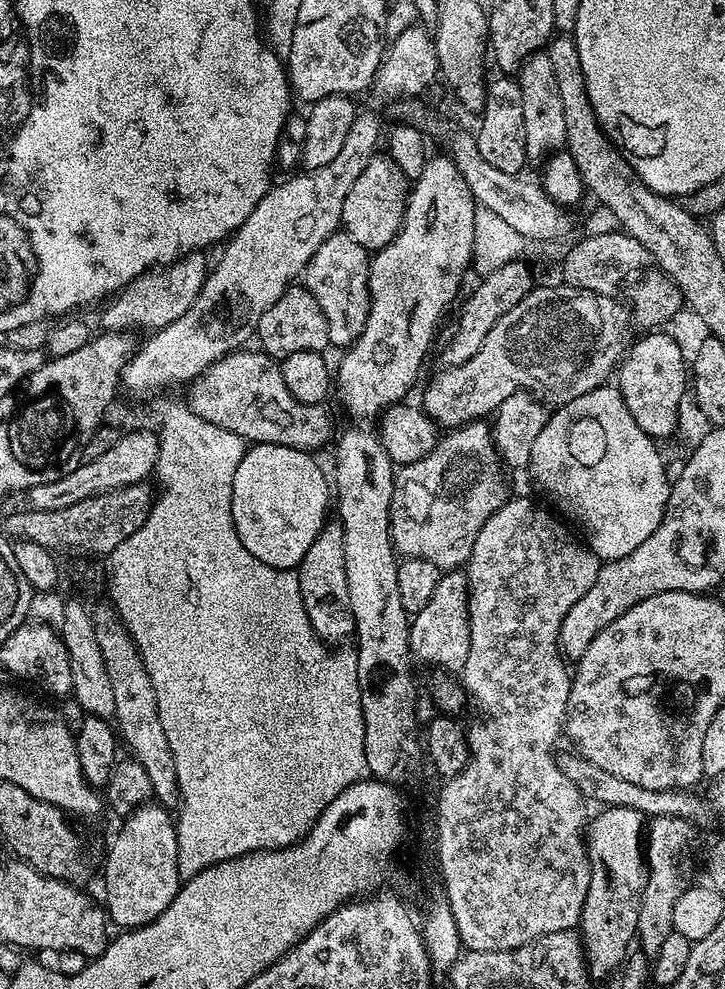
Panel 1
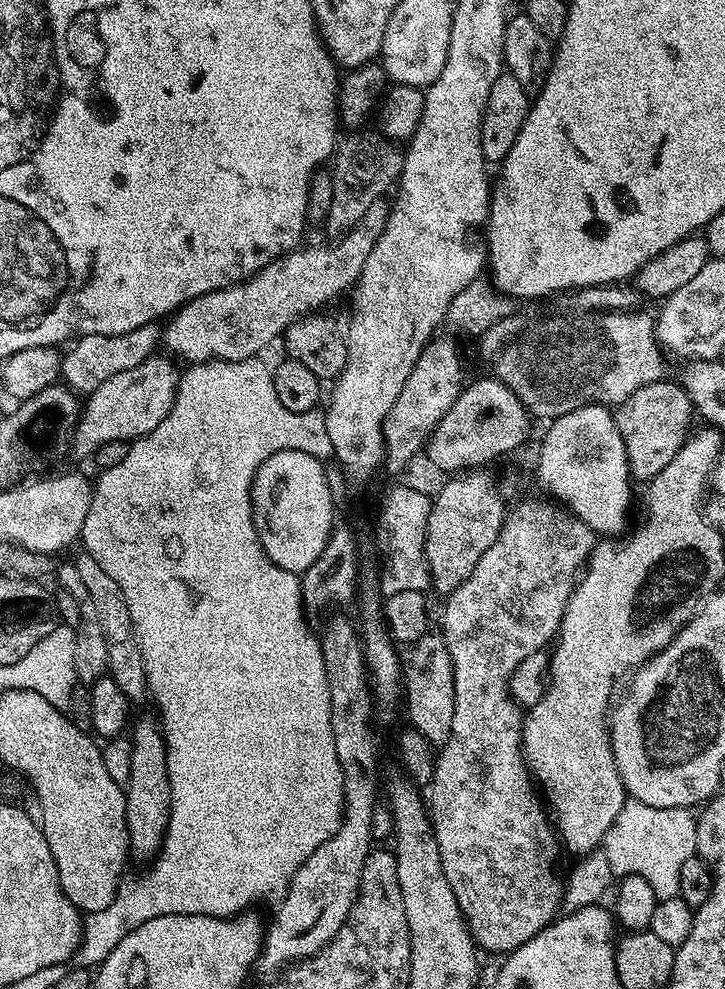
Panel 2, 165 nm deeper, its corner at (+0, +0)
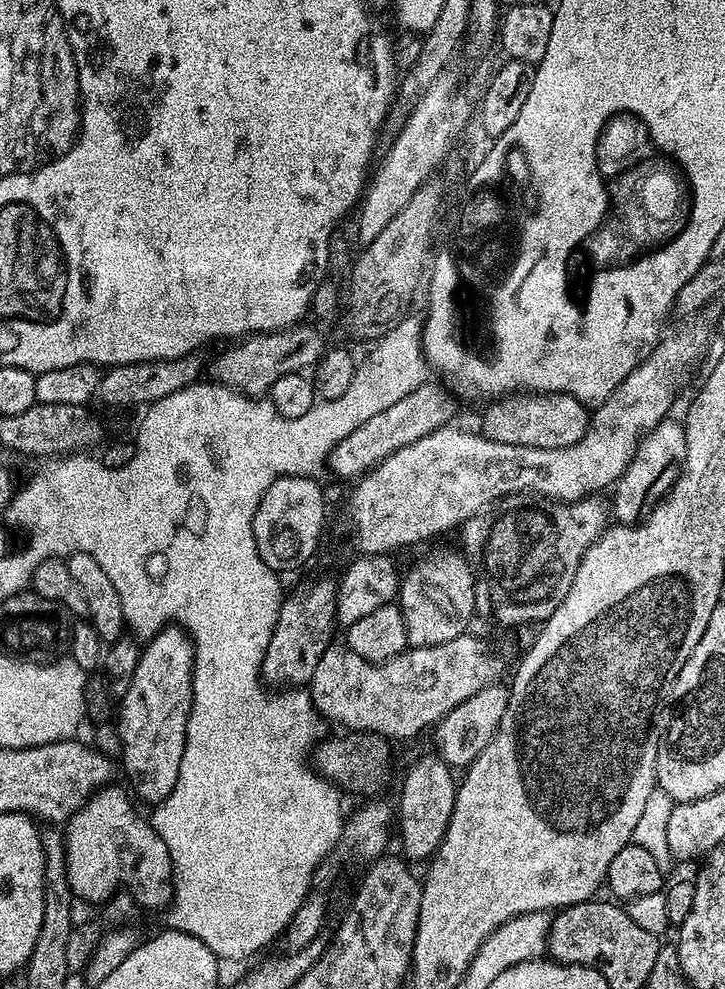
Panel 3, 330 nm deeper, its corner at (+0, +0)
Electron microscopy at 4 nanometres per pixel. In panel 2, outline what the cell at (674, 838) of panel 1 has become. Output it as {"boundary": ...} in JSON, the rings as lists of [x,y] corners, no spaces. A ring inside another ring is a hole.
{"boundary":[[[628,798],[604,835],[600,849],[606,854],[615,877],[641,876],[649,882],[656,898],[661,901],[679,895],[683,863],[686,858],[695,855],[696,846],[696,819],[689,809],[652,807]]]}

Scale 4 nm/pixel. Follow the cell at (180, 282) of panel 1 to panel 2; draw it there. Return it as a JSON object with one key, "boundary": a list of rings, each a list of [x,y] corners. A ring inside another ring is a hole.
{"boundary":[[[156,322],[138,326],[138,330],[130,330],[130,334],[90,334],[73,339],[60,358],[60,380],[77,394],[93,392],[106,378],[114,378],[114,374],[122,374],[122,370],[131,370],[138,362],[146,362],[157,351],[161,340],[162,328]]]}

